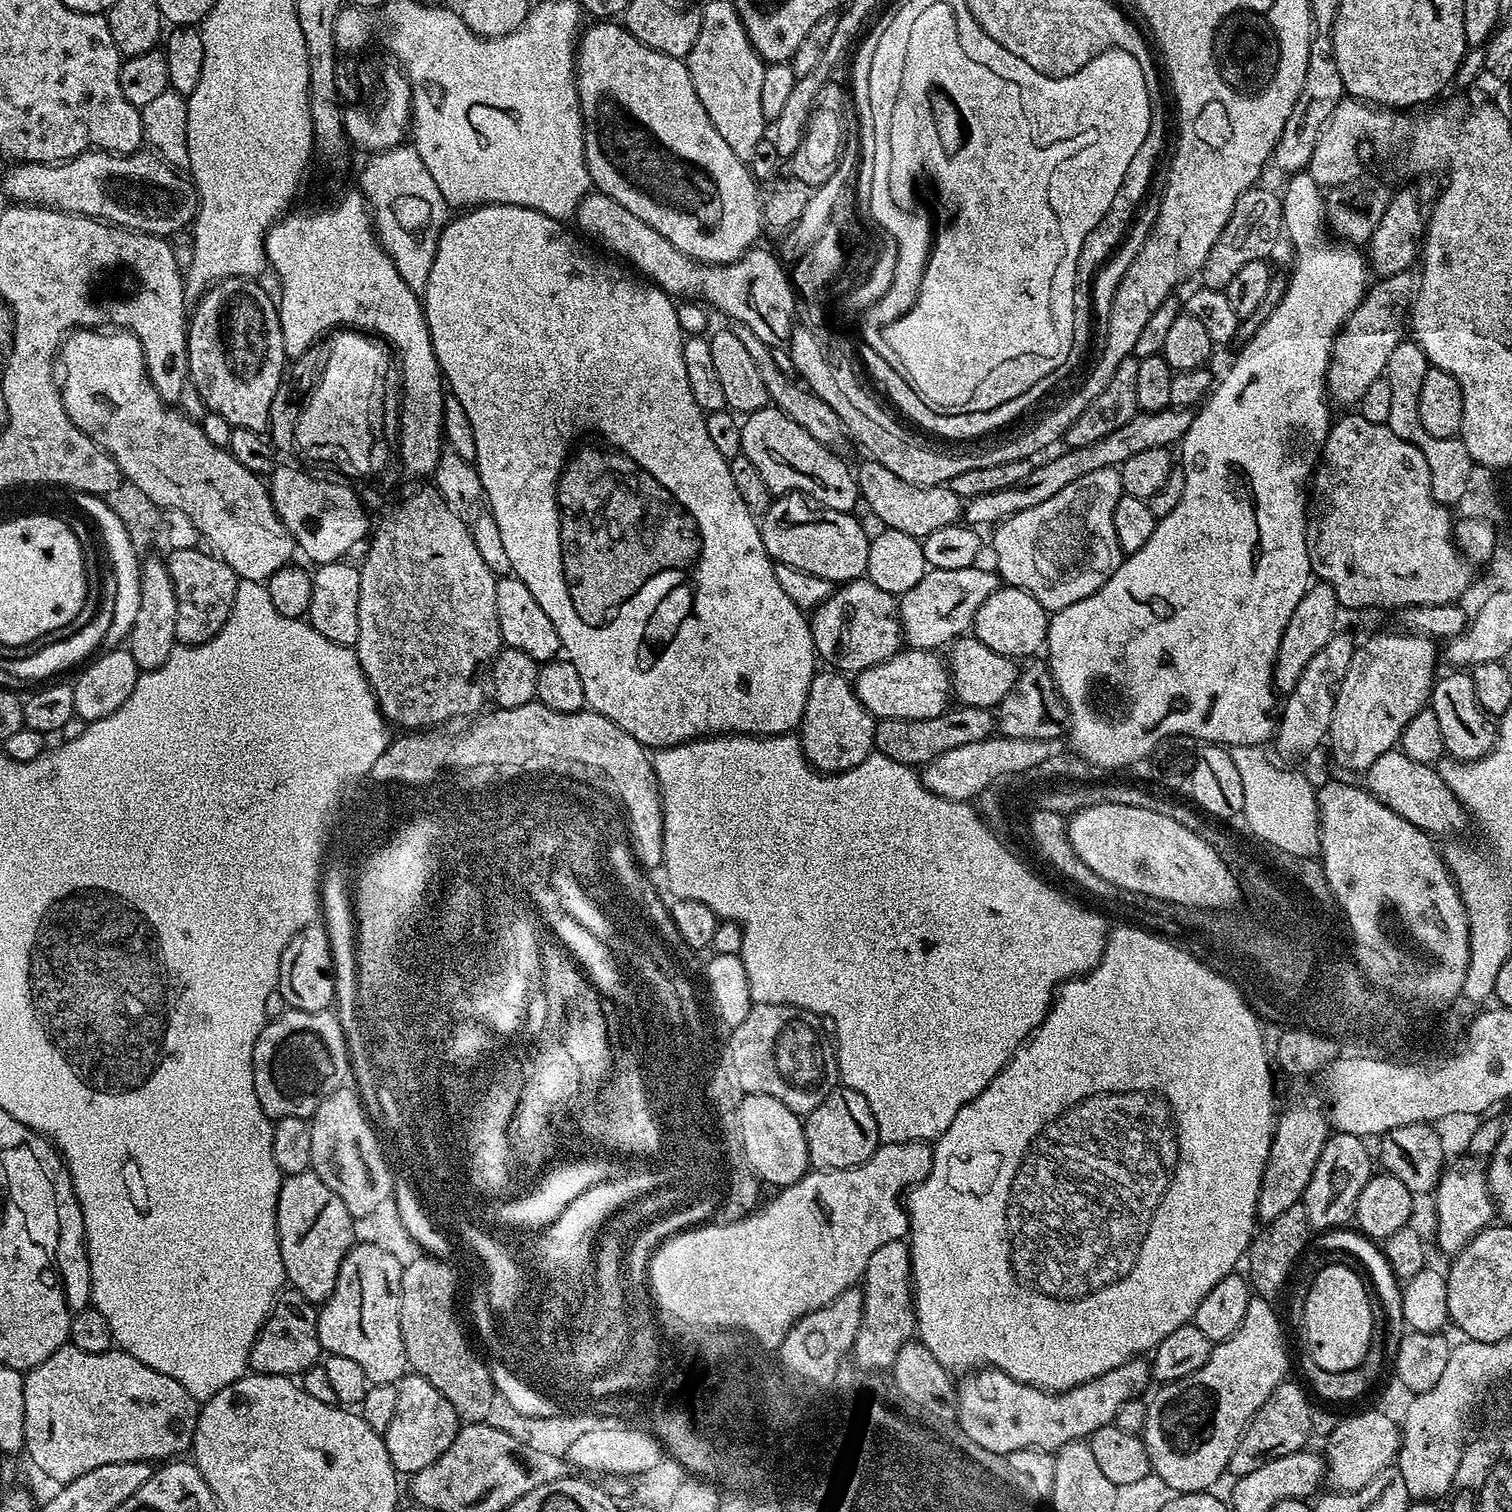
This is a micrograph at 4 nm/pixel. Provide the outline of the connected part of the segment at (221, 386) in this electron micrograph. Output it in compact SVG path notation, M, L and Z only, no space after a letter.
M232 276L228 280L218 280L203 293L204 296L196 304L196 313L191 313L188 329L188 374L191 387L196 387L196 392L200 395L200 400L205 405L207 411L217 412L226 418L226 422L233 428L245 428L263 433L268 426L268 415L270 414L270 402L274 402L274 394L278 390L280 381L286 376L286 357L284 355L284 339L282 338L282 326L280 325L280 314L278 304L275 299L268 297L268 292L262 285L256 284L255 279L246 276Z

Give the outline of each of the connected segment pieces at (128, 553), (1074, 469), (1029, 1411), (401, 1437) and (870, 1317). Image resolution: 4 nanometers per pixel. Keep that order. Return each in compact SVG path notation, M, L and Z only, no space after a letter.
M80 494L75 498L77 499L77 506L85 512L83 515L87 517L93 525L96 523L97 526L100 527L100 536L104 539L104 548L108 551L109 561L107 560L107 563L112 570L116 593L114 594L113 602L113 621L110 622L110 626L106 629L103 647L108 650L116 650L127 641L130 630L134 626L136 615L138 614L138 605L140 599L142 599L142 582L140 581L142 556L141 553L136 552L130 540L130 534L126 532L126 526L124 526L122 520L114 514L114 510L110 508L104 498L91 494Z
M1175 406L1163 408L1161 412L1137 411L1136 416L1130 418L1130 422L1126 422L1126 426L1118 426L1118 430L1106 434L1106 438L1098 438L1098 442L1093 442L1090 446L1068 448L1061 456L1056 456L1045 464L1037 463L1031 474L1022 478L1022 482L1006 490L994 490L994 494L978 494L978 498L967 501L962 508L963 523L969 526L981 526L980 524L999 526L1003 520L1009 520L1016 512L1030 510L1030 506L1038 506L1038 502L1046 502L1046 498L1054 498L1058 490L1066 490L1066 486L1070 486L1070 482L1078 482L1082 474L1094 474L1094 470L1116 468L1124 464L1126 458L1142 450L1179 445L1184 439L1186 430L1190 430L1193 415L1192 408Z
M1133 1358L1098 1378L1059 1394L1018 1382L991 1366L969 1371L959 1380L955 1405L961 1430L982 1451L1004 1458L1009 1452L1023 1448L1059 1450L1065 1444L1083 1441L1092 1436L1094 1430L1113 1423L1122 1402L1145 1395L1144 1387L1150 1384L1150 1364L1147 1359Z
M406 1374L398 1381L396 1389L398 1403L390 1426L382 1433L384 1445L397 1473L415 1474L442 1458L446 1450L450 1450L457 1432L462 1427L462 1421L454 1406L425 1376Z
M904 1240L886 1242L870 1254L870 1262L864 1265L862 1279L864 1305L863 1328L859 1329L850 1349L853 1360L864 1372L887 1373L895 1362L902 1345L913 1339L916 1332L916 1309L912 1290L912 1254Z

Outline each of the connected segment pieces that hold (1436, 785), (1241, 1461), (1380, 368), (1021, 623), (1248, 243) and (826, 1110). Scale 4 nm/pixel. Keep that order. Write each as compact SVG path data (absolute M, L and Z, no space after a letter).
M1393 750L1382 754L1378 762L1368 767L1366 779L1366 787L1374 798L1394 810L1394 814L1406 818L1406 822L1418 826L1433 837L1441 838L1440 836L1448 836L1451 832L1460 832L1470 824L1464 805L1450 790L1450 786L1446 786L1439 771L1433 765L1406 758L1402 751Z
M1291 1382L1279 1384L1270 1398L1262 1402L1262 1406L1244 1428L1238 1446L1234 1446L1234 1454L1230 1454L1227 1471L1229 1477L1239 1478L1250 1474L1250 1470L1258 1470L1258 1466L1266 1466L1266 1462L1274 1462L1274 1458L1294 1454L1307 1445L1304 1443L1312 1436L1310 1414L1314 1408L1311 1403L1308 1404L1309 1393L1301 1388Z
M1411 271L1377 279L1369 287L1362 303L1348 315L1332 341L1332 357L1328 363L1326 392L1333 401L1336 399L1340 404L1359 405L1368 387L1385 375L1390 350L1405 339L1405 310L1411 309L1417 287L1417 277Z
M1001 586L994 594L990 594L990 598L986 598L986 602L982 602L982 606L978 606L978 614L972 619L971 631L998 654L1013 658L1032 658L1039 653L1036 652L1039 648L1041 651L1045 647L1049 619L1048 609L1043 608L1029 592Z
M1253 186L1240 195L1238 202L1234 202L1234 210L1222 230L1218 234L1218 242L1210 246L1210 254L1206 254L1206 262L1198 273L1198 280L1205 288L1218 288L1223 290L1250 262L1268 260L1271 252L1275 250L1276 243L1282 240L1282 229L1284 228L1284 205L1281 197L1276 196L1268 188Z
M837 1087L814 1111L803 1117L802 1123L808 1162L816 1170L857 1168L875 1154L881 1143L878 1126L866 1098L852 1088Z

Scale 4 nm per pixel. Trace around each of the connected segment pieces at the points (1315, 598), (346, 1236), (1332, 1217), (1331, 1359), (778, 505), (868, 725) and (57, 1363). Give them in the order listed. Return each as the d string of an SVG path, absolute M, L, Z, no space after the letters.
M1316 582L1305 592L1294 614L1290 614L1290 622L1280 639L1276 665L1272 668L1272 681L1277 693L1287 694L1294 690L1298 678L1302 678L1302 672L1306 670L1314 654L1318 654L1322 646L1326 646L1326 642L1330 642L1332 635L1338 631L1336 615L1341 615L1341 612L1338 598L1329 584Z
M309 1170L281 1179L276 1233L280 1239L282 1266L287 1283L305 1296L308 1303L323 1305L334 1290L338 1270L354 1243L353 1221L346 1202L342 1202L315 1172Z
M1336 1132L1329 1135L1328 1141L1322 1146L1322 1154L1314 1166L1314 1174L1310 1174L1302 1201L1313 1229L1343 1229L1353 1223L1358 1194L1362 1194L1362 1186L1366 1186L1366 1182L1374 1175L1374 1156L1368 1153L1364 1144L1367 1143L1361 1137Z
M1344 1264L1326 1265L1315 1273L1306 1294L1302 1325L1304 1340L1308 1343L1306 1356L1322 1370L1346 1371L1356 1368L1366 1358L1367 1347L1370 1346L1370 1304L1373 1297L1365 1277L1355 1267L1352 1268Z
M780 494L759 521L762 542L776 564L818 574L833 585L859 580L868 571L868 539L852 512L823 508L803 494Z
M820 670L810 682L806 706L800 719L800 748L817 772L845 772L873 755L877 723L877 717L866 711L864 703L857 698L855 687L847 675L835 670Z
M71 1342L64 1344L46 1362L42 1362L37 1368L28 1369L24 1376L24 1448L28 1456L49 1476L56 1480L57 1485L69 1484L74 1478L82 1474L90 1474L98 1466L107 1463L138 1463L140 1461L164 1462L169 1458L176 1458L179 1452L187 1453L192 1447L192 1439L196 1433L196 1423L200 1417L200 1404L188 1393L174 1378L166 1374L158 1374L158 1370L150 1370L150 1366L142 1366L138 1358L119 1350L109 1350L102 1354L86 1354L86 1350L78 1350Z

